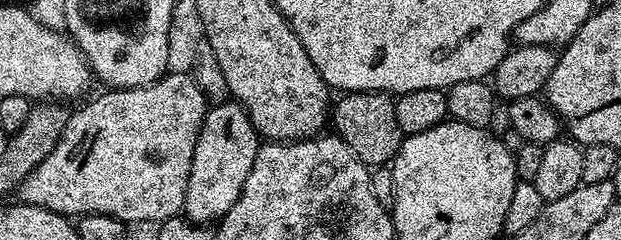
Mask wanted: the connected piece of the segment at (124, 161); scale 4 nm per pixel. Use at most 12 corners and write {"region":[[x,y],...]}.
{"region":[[191,73],[72,110],[19,201],[177,217],[210,103]]}

